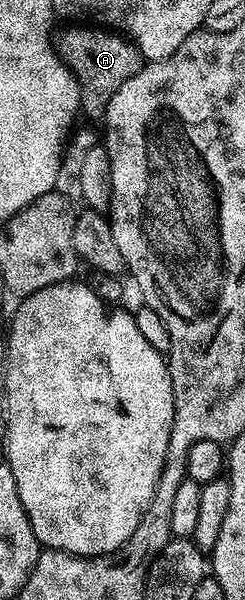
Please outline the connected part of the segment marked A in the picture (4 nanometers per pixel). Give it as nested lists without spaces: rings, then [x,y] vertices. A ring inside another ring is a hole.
[[[65,25],[53,36],[53,48],[75,77],[81,94],[81,111],[89,119],[104,120],[105,110],[111,105],[111,97],[119,93],[126,81],[131,81],[143,66],[137,44],[124,34],[96,25]]]

